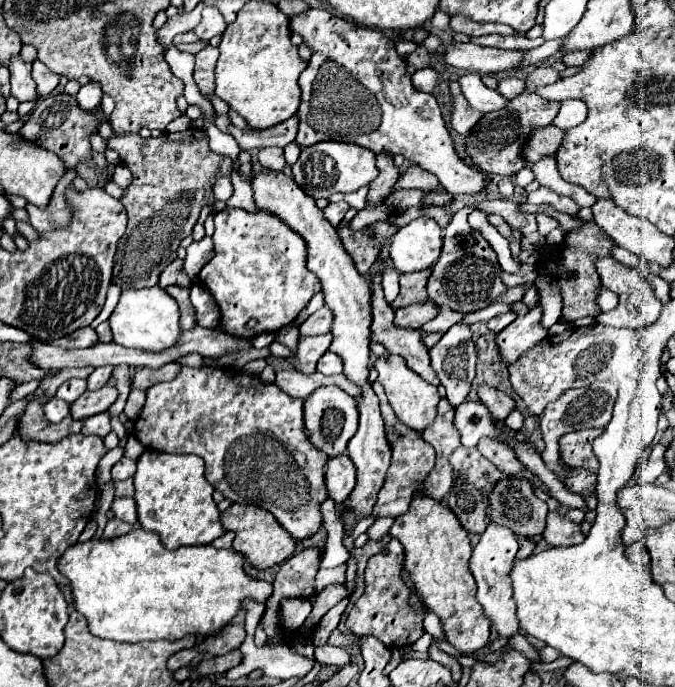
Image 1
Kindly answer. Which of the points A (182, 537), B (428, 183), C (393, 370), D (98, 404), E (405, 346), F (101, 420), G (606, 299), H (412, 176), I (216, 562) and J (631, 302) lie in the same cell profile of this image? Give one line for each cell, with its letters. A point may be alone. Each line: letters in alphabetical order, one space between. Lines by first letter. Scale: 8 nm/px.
A
B H
C
D
E
F
G
I
J

